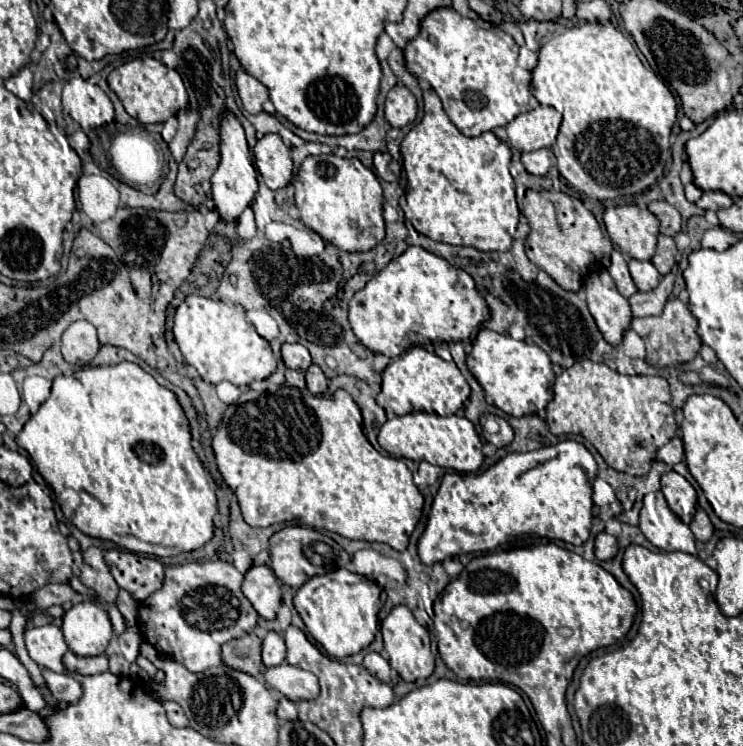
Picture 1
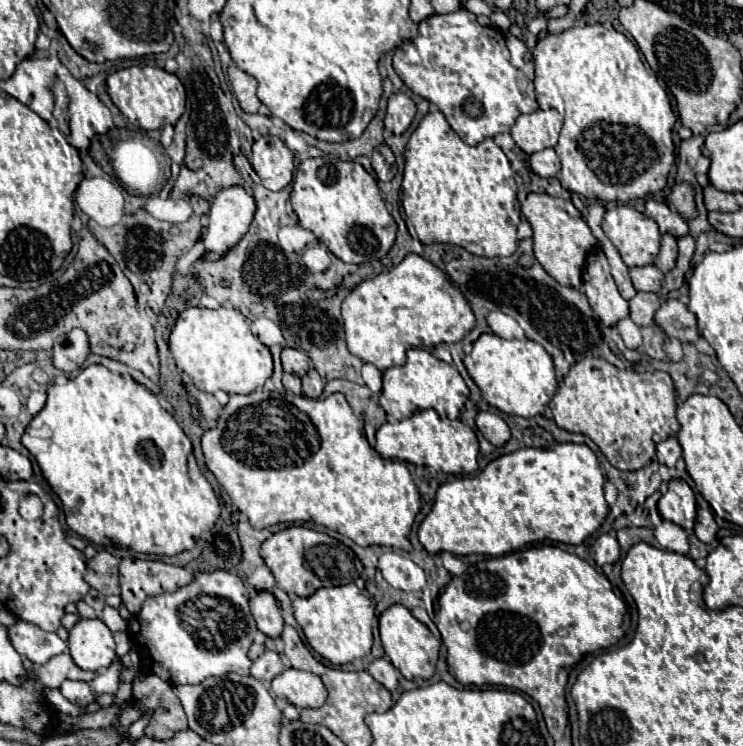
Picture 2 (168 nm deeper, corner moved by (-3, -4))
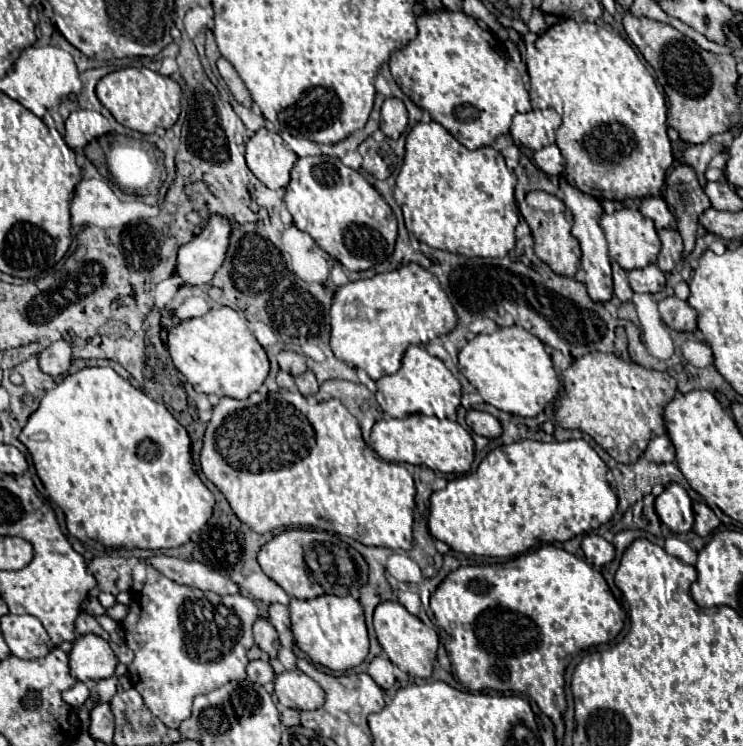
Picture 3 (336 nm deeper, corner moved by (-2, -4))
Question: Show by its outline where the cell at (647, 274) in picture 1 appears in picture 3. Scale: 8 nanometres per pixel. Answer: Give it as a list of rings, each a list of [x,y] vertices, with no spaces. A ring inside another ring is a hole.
[[[656,265],[632,269],[628,271],[628,279],[634,293],[658,293],[666,285],[666,275]]]

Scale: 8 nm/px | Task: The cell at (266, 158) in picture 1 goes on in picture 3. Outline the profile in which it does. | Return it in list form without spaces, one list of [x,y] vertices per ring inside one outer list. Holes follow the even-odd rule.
[[[264,127],[258,129],[246,143],[246,163],[268,189],[288,185],[296,159],[296,153],[284,147],[282,137]]]

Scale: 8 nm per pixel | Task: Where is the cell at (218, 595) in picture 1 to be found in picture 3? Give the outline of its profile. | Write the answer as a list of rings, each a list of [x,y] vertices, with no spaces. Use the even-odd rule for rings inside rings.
[[[138,561],[134,567],[134,585],[132,585],[132,603],[122,629],[126,633],[126,645],[134,651],[134,661],[128,667],[132,685],[144,697],[146,707],[166,725],[180,727],[184,719],[190,717],[192,699],[202,693],[210,693],[214,687],[222,687],[228,681],[246,679],[248,649],[254,645],[252,625],[258,619],[258,607],[254,601],[242,593],[234,595],[216,595],[200,591],[194,587],[178,585],[154,571],[148,563]]]

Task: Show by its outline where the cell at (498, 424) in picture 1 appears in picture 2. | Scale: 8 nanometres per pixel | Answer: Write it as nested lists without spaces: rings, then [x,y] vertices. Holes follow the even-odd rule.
[[[479,411],[475,423],[477,423],[477,429],[481,431],[481,435],[493,445],[505,445],[511,439],[509,427],[499,415],[493,415],[493,413],[487,413],[487,411]]]

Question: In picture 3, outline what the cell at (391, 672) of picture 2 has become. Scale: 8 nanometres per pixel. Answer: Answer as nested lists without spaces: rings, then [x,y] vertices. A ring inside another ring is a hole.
[[[378,655],[378,657],[374,657],[374,661],[368,667],[368,675],[378,683],[378,687],[388,691],[396,681],[392,669],[394,669],[394,665],[390,663],[390,659],[384,655]]]

